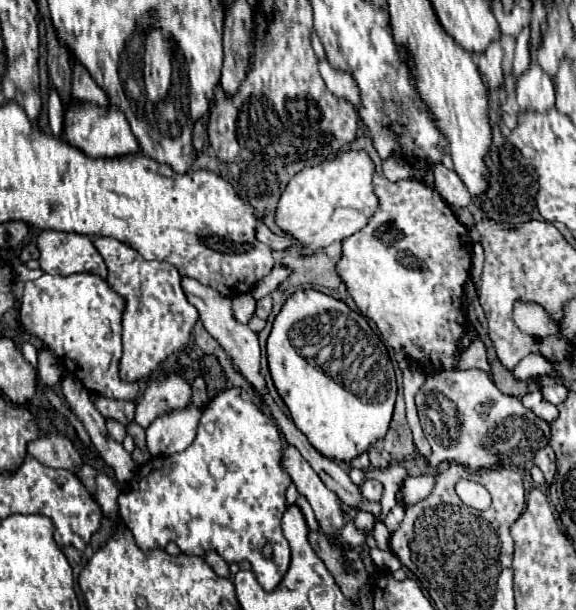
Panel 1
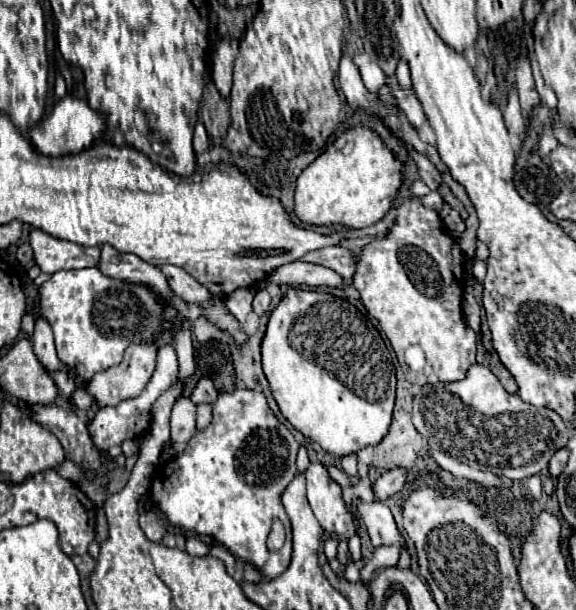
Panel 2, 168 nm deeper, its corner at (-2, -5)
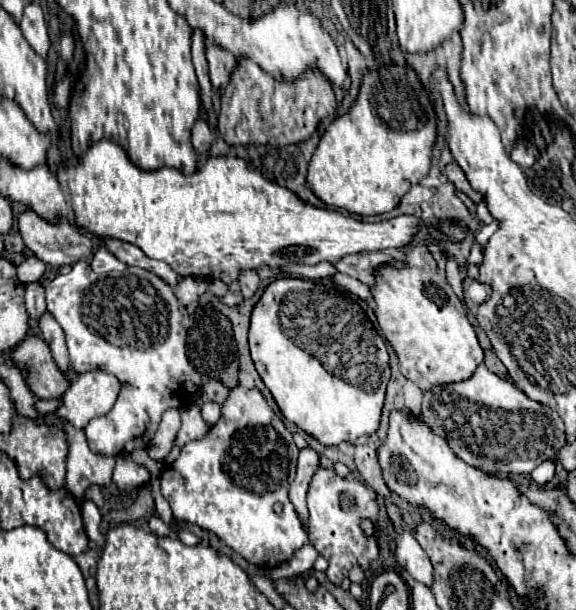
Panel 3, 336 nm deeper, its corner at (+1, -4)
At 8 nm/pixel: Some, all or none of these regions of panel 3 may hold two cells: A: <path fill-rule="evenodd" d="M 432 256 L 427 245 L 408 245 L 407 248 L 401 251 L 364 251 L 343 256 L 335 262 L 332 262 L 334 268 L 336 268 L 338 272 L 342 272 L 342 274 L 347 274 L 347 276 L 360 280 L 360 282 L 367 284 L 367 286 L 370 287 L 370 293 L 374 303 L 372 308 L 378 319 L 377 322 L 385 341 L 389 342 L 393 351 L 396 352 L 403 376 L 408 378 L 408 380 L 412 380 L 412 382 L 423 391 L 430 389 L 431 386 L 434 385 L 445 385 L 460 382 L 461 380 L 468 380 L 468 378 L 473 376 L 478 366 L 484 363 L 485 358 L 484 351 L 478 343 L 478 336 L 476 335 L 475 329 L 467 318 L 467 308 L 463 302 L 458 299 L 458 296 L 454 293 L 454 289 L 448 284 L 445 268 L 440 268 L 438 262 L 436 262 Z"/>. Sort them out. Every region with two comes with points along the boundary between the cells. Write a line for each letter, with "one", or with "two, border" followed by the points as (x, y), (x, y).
A: two, border (401, 251), (402, 264), (395, 266), (386, 262), (381, 265), (375, 271), (371, 287)

